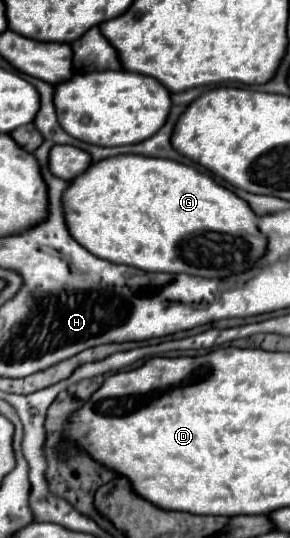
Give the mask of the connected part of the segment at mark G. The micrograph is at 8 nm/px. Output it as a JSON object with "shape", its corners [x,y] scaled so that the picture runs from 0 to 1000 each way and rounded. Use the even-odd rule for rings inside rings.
{"shape":[[[428,288],[428,292],[379,292],[359,296],[345,303],[310,307],[310,314],[262,329],[241,348],[221,359],[221,392],[228,392],[228,411],[241,422],[248,441],[290,455],[303,467],[317,467],[331,478],[407,489],[407,493],[448,493],[490,504],[531,504],[531,507],[648,507],[648,511],[676,511],[676,515],[710,515],[710,519],[738,519],[738,515],[793,515],[793,511],[828,511],[855,500],[869,500],[869,493],[883,493],[883,485],[897,485],[897,478],[910,478],[917,470],[917,455],[924,444],[897,433],[883,411],[890,400],[869,396],[855,388],[855,377],[841,377],[814,359],[800,359],[793,351],[752,344],[731,329],[676,318],[669,310],[628,307],[614,299],[566,299],[566,296],[524,296],[524,292],[469,292],[469,288]]]}

